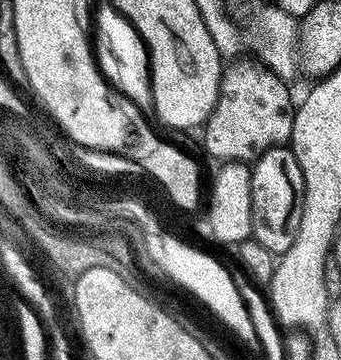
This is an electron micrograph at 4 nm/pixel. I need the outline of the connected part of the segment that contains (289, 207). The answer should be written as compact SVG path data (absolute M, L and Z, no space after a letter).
M272 147L267 149L251 167L251 221L253 222L252 238L263 245L275 257L280 257L295 241L299 233L299 217L303 217L303 197L305 196L305 182L303 169L299 169L299 161L295 153L288 147Z

